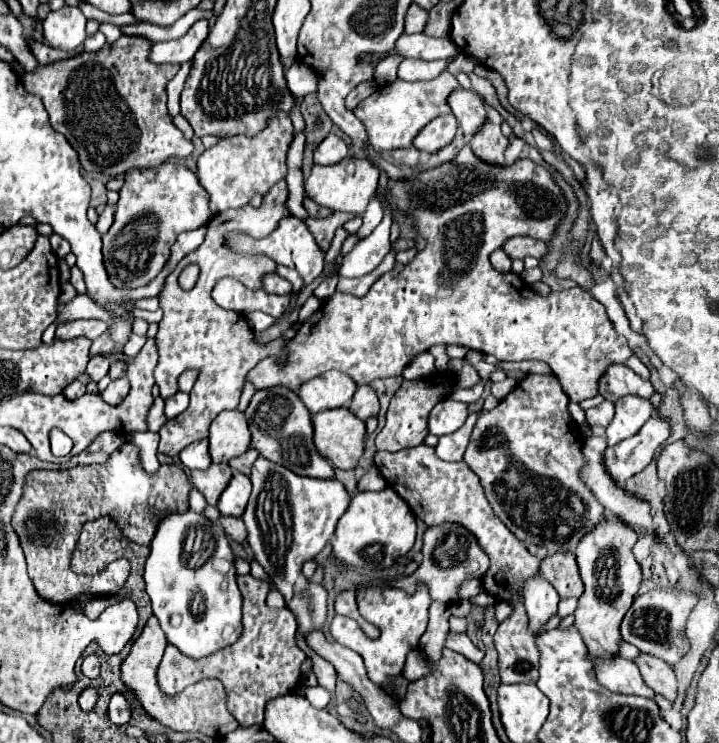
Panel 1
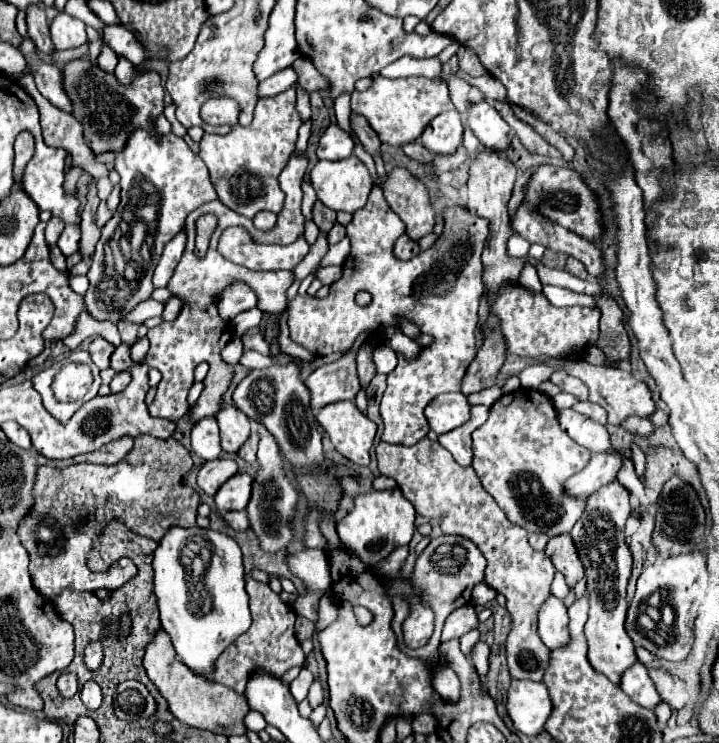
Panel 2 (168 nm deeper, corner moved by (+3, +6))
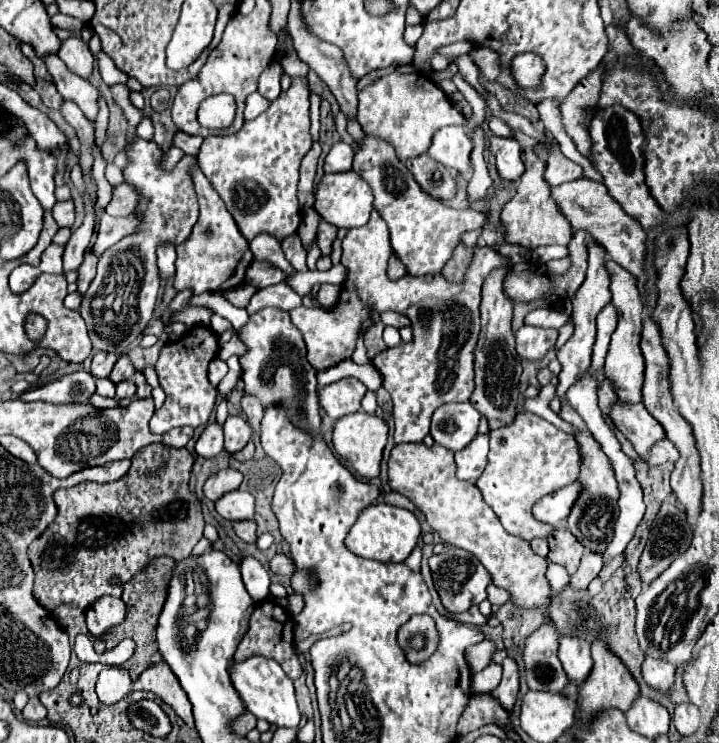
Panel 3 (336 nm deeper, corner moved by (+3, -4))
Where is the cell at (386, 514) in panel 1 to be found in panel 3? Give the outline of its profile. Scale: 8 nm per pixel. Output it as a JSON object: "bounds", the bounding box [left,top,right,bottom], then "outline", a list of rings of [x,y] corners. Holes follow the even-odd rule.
{"bounds":[346,502,422,562],"outline":[[[378,502],[378,504],[372,504],[370,508],[362,510],[360,518],[356,520],[356,524],[352,526],[352,530],[346,536],[346,548],[350,552],[354,552],[356,556],[368,558],[368,560],[404,562],[410,556],[410,552],[414,550],[414,546],[420,538],[420,532],[422,532],[420,522],[410,510]]]}

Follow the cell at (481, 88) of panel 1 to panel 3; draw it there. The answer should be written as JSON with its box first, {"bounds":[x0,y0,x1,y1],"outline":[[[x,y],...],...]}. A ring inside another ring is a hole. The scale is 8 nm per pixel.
{"bounds":[470,46,502,80],"outline":[[[474,46],[470,50],[470,56],[478,64],[478,68],[480,68],[480,72],[484,74],[486,80],[498,78],[498,70],[502,70],[502,66],[498,66],[498,54],[494,54],[492,50],[482,50],[480,46]]]}

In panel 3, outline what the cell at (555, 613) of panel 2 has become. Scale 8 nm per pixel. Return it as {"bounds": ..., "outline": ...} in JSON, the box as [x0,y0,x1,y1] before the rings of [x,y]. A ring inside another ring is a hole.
{"bounds":[558,636,594,688],"outline":[[[560,636],[558,658],[568,678],[580,688],[582,682],[586,682],[586,674],[590,674],[590,666],[594,664],[594,660],[590,658],[590,644],[580,638]]]}

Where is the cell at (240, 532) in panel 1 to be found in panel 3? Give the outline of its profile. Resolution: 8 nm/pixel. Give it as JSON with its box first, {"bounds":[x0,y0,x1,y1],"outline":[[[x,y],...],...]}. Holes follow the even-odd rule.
{"bounds":[234,520,256,544],"outline":[[[244,520],[244,522],[234,522],[234,530],[236,534],[248,542],[248,544],[256,544],[256,522],[254,520]]]}

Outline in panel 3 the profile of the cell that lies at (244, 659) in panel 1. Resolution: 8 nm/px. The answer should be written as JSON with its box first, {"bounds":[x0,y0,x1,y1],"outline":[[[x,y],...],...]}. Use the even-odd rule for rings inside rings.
{"bounds":[234,602,302,680],"outline":[[[260,602],[250,618],[250,628],[248,628],[244,640],[240,642],[234,658],[236,660],[246,660],[250,656],[272,658],[282,666],[282,670],[286,674],[290,674],[292,680],[296,680],[302,674],[302,666],[298,662],[298,656],[294,654],[292,642],[294,642],[294,618],[288,612],[284,612],[276,602]]]}

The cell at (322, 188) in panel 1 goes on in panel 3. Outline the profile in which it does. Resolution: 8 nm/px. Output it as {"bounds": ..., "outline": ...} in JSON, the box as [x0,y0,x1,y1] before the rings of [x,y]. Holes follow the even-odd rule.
{"bounds":[316,172,372,228],"outline":[[[356,172],[324,174],[316,188],[316,212],[330,224],[338,228],[360,228],[368,222],[372,212],[372,190]]]}

